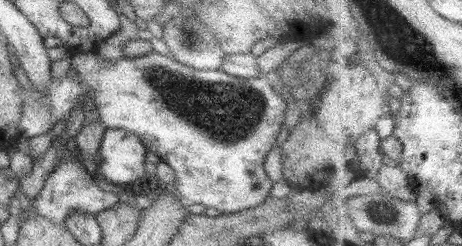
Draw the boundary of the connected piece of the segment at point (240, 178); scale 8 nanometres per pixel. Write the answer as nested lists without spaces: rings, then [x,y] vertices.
[[[155,51],[149,52],[149,54],[145,54],[141,57],[123,56],[123,58],[116,62],[102,59],[97,52],[79,52],[73,55],[73,62],[71,65],[77,71],[77,75],[79,75],[76,79],[68,76],[62,79],[53,77],[51,78],[51,82],[47,84],[45,94],[39,92],[33,85],[29,87],[29,91],[24,92],[23,110],[21,110],[21,120],[19,120],[20,130],[23,136],[37,137],[37,135],[47,133],[51,127],[57,127],[59,121],[68,119],[69,113],[79,105],[79,101],[84,103],[84,99],[79,97],[86,98],[91,95],[91,97],[95,99],[95,107],[97,107],[100,119],[105,123],[107,128],[127,130],[129,133],[139,136],[139,139],[144,143],[148,151],[153,151],[153,153],[160,157],[160,161],[164,161],[174,169],[176,181],[170,188],[183,201],[187,202],[187,204],[199,204],[206,208],[213,207],[213,209],[221,211],[221,214],[229,214],[257,207],[257,205],[261,205],[261,203],[269,197],[274,181],[269,179],[269,176],[266,174],[264,163],[267,154],[275,145],[275,140],[277,139],[281,125],[283,125],[283,121],[285,121],[287,105],[281,94],[275,92],[275,89],[273,89],[267,77],[260,75],[259,77],[247,79],[229,75],[223,70],[197,70]]]

